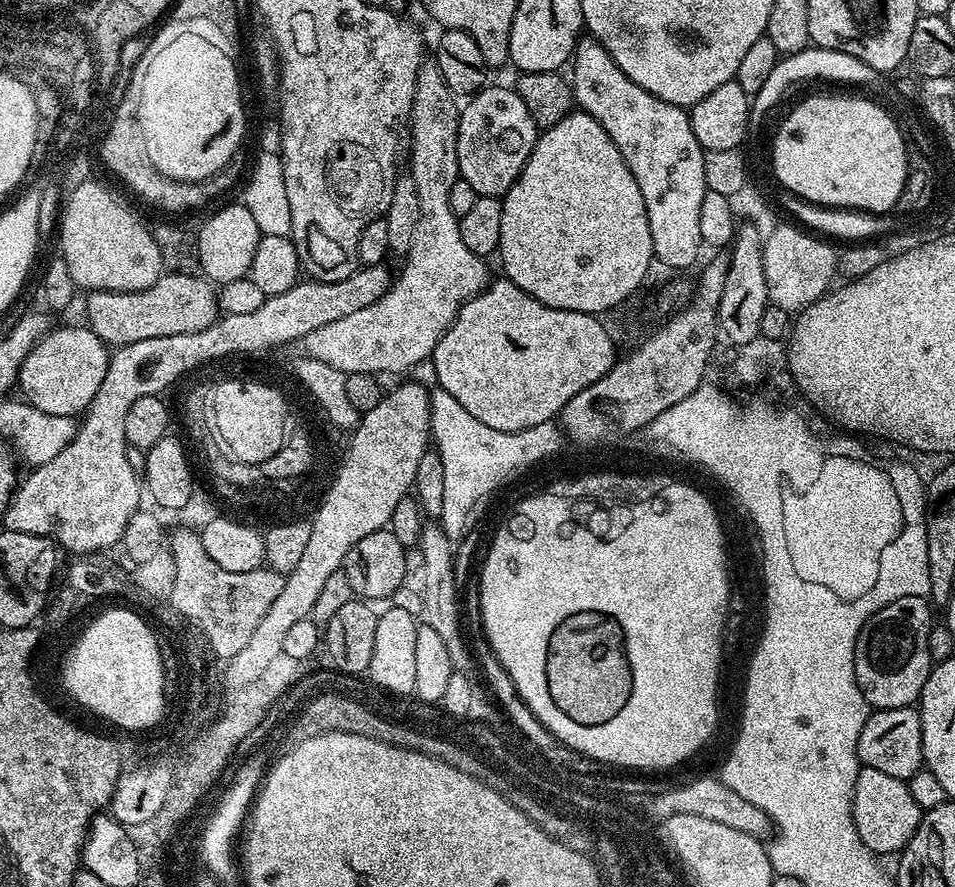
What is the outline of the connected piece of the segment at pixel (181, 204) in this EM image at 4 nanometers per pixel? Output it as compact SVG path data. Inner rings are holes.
M120 112L116 117L111 117L98 152L99 150L105 166L112 168L113 174L120 176L121 182L126 187L133 188L150 207L157 208L160 212L188 212L191 208L200 208L203 204L210 203L215 196L222 195L227 188L234 187L236 183L239 185L246 172L246 164L244 168L240 158L233 158L226 166L222 166L222 170L218 170L205 180L199 182L172 180L166 174L159 172L148 161L148 154L144 151L142 133L133 113L131 116L128 112Z

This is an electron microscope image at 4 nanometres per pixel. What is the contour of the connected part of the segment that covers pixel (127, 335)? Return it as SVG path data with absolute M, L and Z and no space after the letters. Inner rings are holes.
M168 272L141 292L88 292L87 327L109 346L142 342L142 338L166 338L170 334L194 334L206 330L221 315L215 287L203 275Z

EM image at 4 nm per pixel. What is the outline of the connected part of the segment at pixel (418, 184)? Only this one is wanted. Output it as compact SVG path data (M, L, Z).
M425 59L418 70L418 78L414 86L414 102L410 117L410 133L412 132L412 169L410 175L414 180L415 189L419 197L421 214L417 229L414 230L412 245L406 259L404 269L398 272L392 288L374 306L365 306L354 314L346 314L346 318L338 318L338 322L330 322L330 326L322 326L310 334L306 334L302 341L303 350L315 360L326 362L326 366L334 366L334 370L342 373L382 372L411 373L416 365L429 359L442 334L454 322L460 313L460 307L470 298L483 292L490 283L485 257L473 254L462 243L460 222L450 210L450 190L454 182L460 179L458 170L458 122L460 121L461 101L446 86L446 78L442 78L442 70L438 70L435 59Z

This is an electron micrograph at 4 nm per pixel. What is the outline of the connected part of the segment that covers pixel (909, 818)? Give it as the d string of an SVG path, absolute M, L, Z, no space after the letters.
M861 767L858 778L854 782L854 798L852 799L852 817L858 830L858 838L864 847L874 854L880 852L899 853L910 842L914 830L918 830L922 810L914 797L910 795L907 783L891 774L879 770Z

